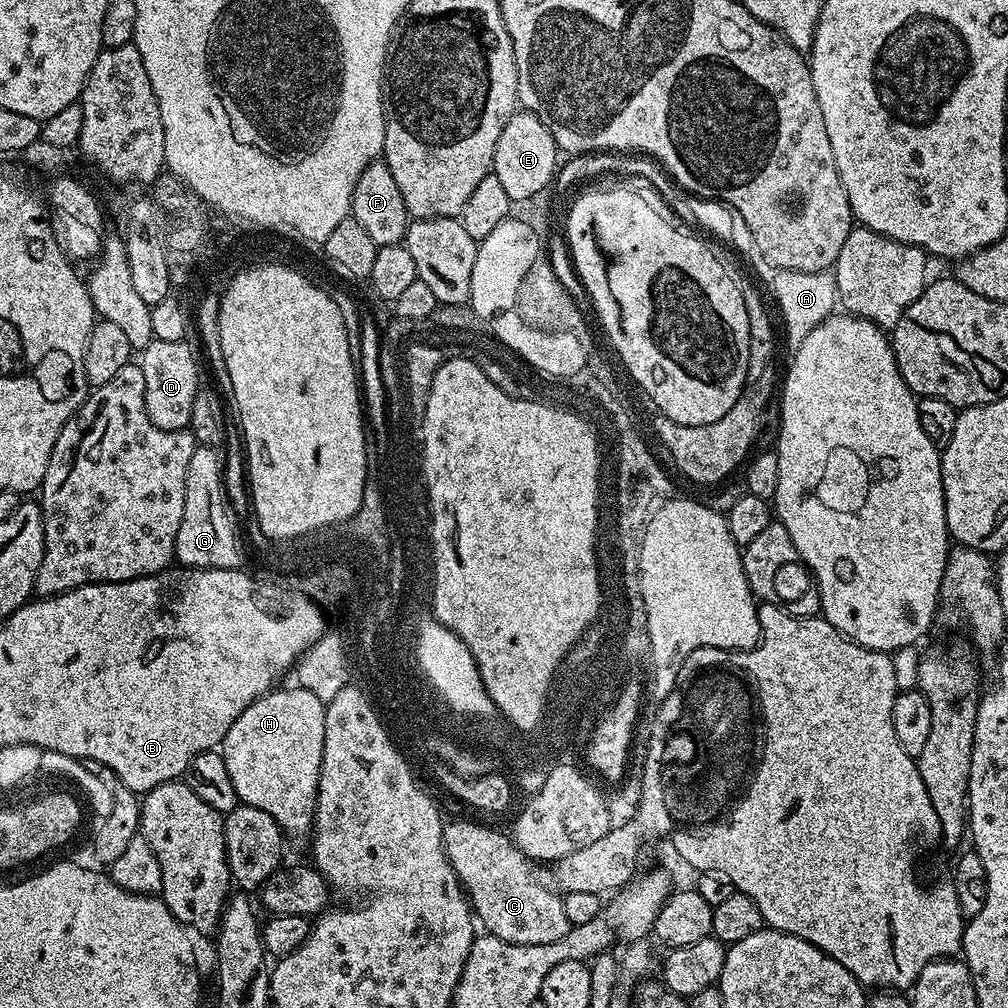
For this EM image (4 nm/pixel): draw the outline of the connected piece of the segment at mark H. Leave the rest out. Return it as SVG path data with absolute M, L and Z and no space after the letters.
M299 686L292 688L277 687L259 696L230 726L222 742L226 770L234 781L234 790L239 803L258 806L266 810L274 822L278 822L285 837L311 837L312 819L316 817L316 795L320 789L320 771L324 761L324 709L326 704L309 690Z

